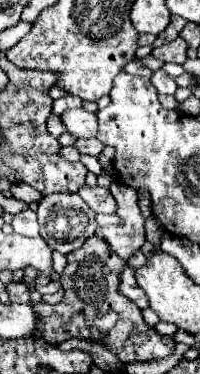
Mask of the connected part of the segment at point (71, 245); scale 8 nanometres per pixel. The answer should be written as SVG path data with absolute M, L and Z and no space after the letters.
M54 193L46 195L38 203L38 223L40 223L40 237L48 241L52 251L60 251L64 255L76 251L88 237L96 233L96 213L84 205L82 197L78 193Z

